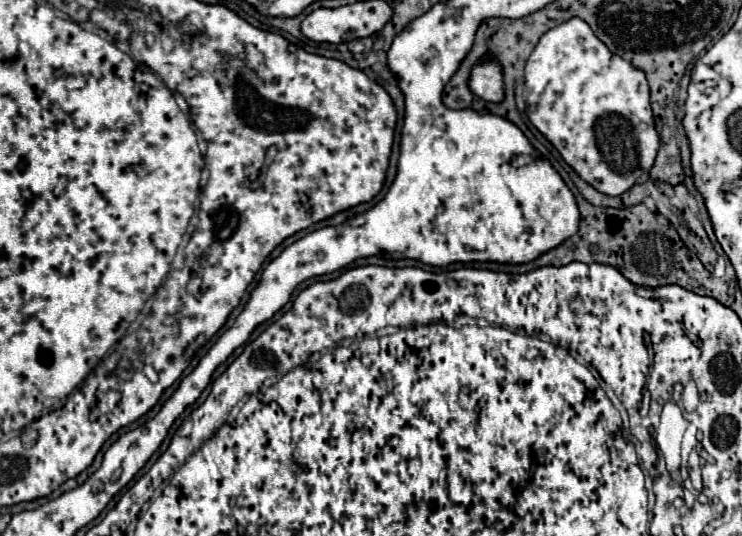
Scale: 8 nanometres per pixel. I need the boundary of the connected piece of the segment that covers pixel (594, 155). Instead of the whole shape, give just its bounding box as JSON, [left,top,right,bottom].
[526,17,660,197]

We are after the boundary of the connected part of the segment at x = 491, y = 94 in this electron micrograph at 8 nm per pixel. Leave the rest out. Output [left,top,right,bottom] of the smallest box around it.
[470,63,504,101]

